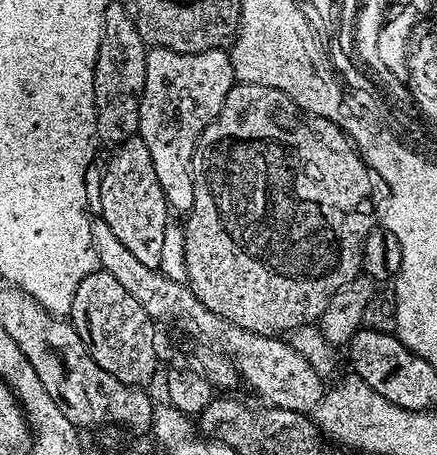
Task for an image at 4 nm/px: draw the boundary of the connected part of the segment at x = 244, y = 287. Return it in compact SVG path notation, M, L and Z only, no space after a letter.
M238 82L228 92L226 103L222 105L218 117L200 136L190 167L194 173L194 199L192 208L185 215L186 231L182 234L182 258L186 261L185 281L190 291L200 300L200 304L204 304L204 308L216 312L224 320L239 326L241 330L253 334L286 336L301 326L317 323L324 308L328 308L328 300L336 296L336 288L348 284L348 280L360 273L364 240L376 225L376 219L370 215L369 204L362 202L370 194L372 171L366 165L365 158L358 153L357 146L332 120L311 120L304 116L302 111L284 96L284 92L260 84Z

